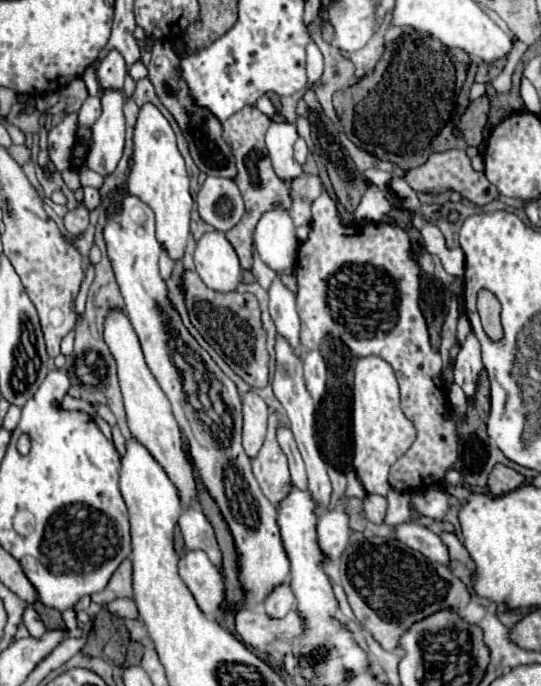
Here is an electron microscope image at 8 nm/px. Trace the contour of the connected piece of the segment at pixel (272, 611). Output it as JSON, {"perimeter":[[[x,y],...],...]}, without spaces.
{"perimeter":[[[284,582],[284,586],[276,586],[276,590],[272,590],[272,594],[268,594],[268,598],[264,600],[266,612],[276,618],[286,616],[286,612],[294,604],[296,604],[296,596],[292,594],[292,588],[288,586],[288,582]]]}

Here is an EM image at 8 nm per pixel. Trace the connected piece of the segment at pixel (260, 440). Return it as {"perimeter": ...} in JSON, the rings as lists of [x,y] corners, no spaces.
{"perimeter":[[[248,392],[242,396],[242,404],[244,404],[244,450],[248,454],[248,458],[256,458],[256,454],[260,452],[262,444],[264,444],[264,436],[266,436],[266,422],[270,416],[270,408],[268,404],[256,396],[254,392]]]}

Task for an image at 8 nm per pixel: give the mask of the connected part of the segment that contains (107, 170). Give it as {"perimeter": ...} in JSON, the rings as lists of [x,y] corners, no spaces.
{"perimeter":[[[108,90],[102,96],[102,116],[90,128],[90,154],[86,164],[102,178],[110,176],[124,154],[124,94]]]}

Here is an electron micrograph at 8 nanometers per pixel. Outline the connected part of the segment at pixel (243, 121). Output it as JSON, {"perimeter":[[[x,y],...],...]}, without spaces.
{"perimeter":[[[244,106],[240,112],[236,112],[232,118],[228,118],[222,124],[224,140],[226,140],[226,144],[230,144],[230,150],[236,158],[236,178],[232,178],[232,180],[236,182],[236,186],[244,198],[244,204],[246,204],[246,214],[232,230],[226,232],[226,238],[234,246],[244,270],[252,268],[254,230],[256,230],[256,222],[262,218],[262,214],[266,214],[268,210],[272,210],[276,206],[280,206],[286,212],[292,210],[292,180],[282,180],[276,176],[274,166],[270,162],[270,154],[264,144],[264,134],[270,124],[272,124],[272,120],[266,114],[262,114],[256,106]]]}

